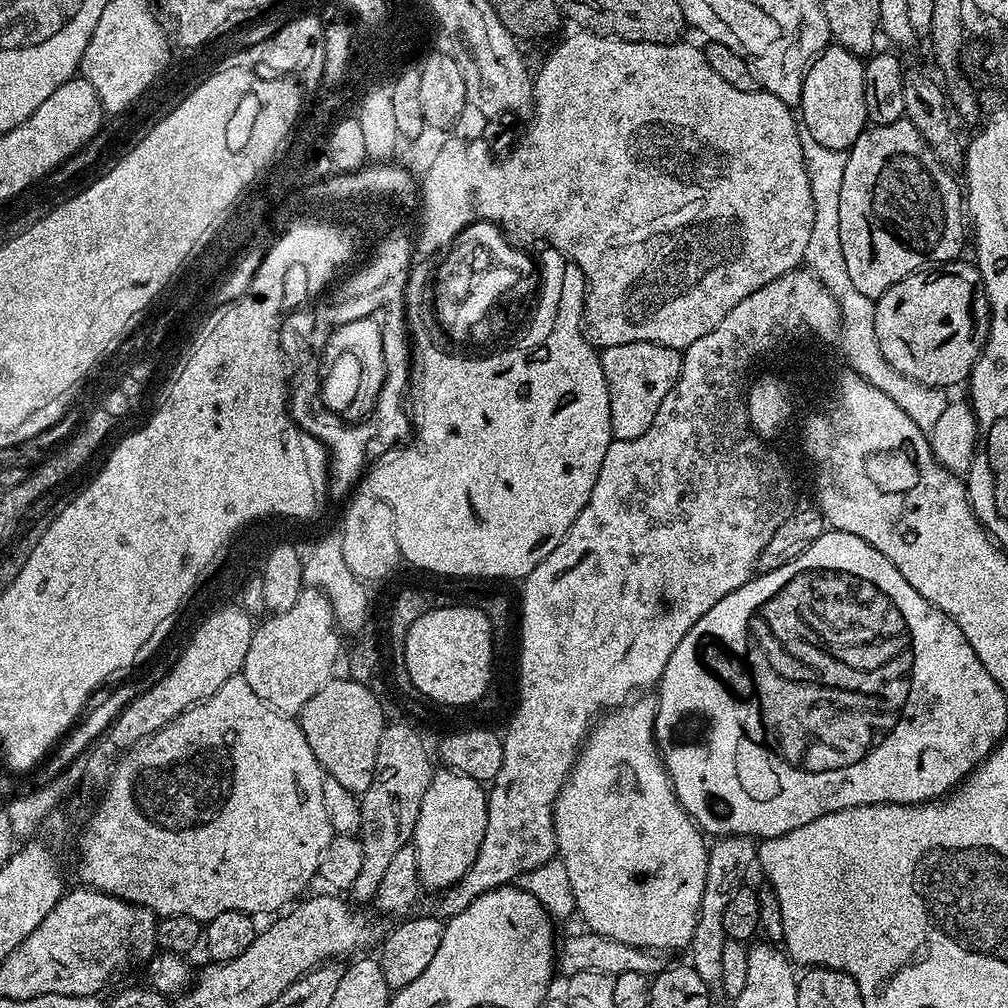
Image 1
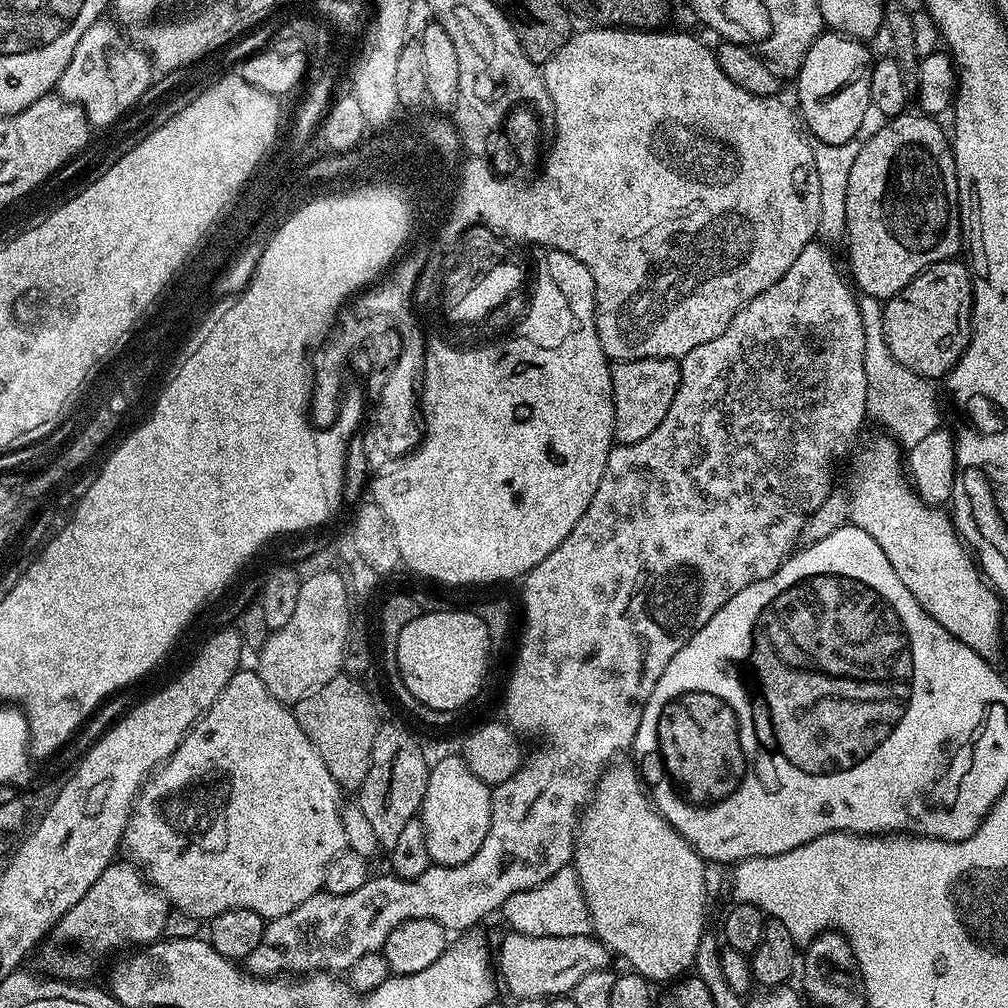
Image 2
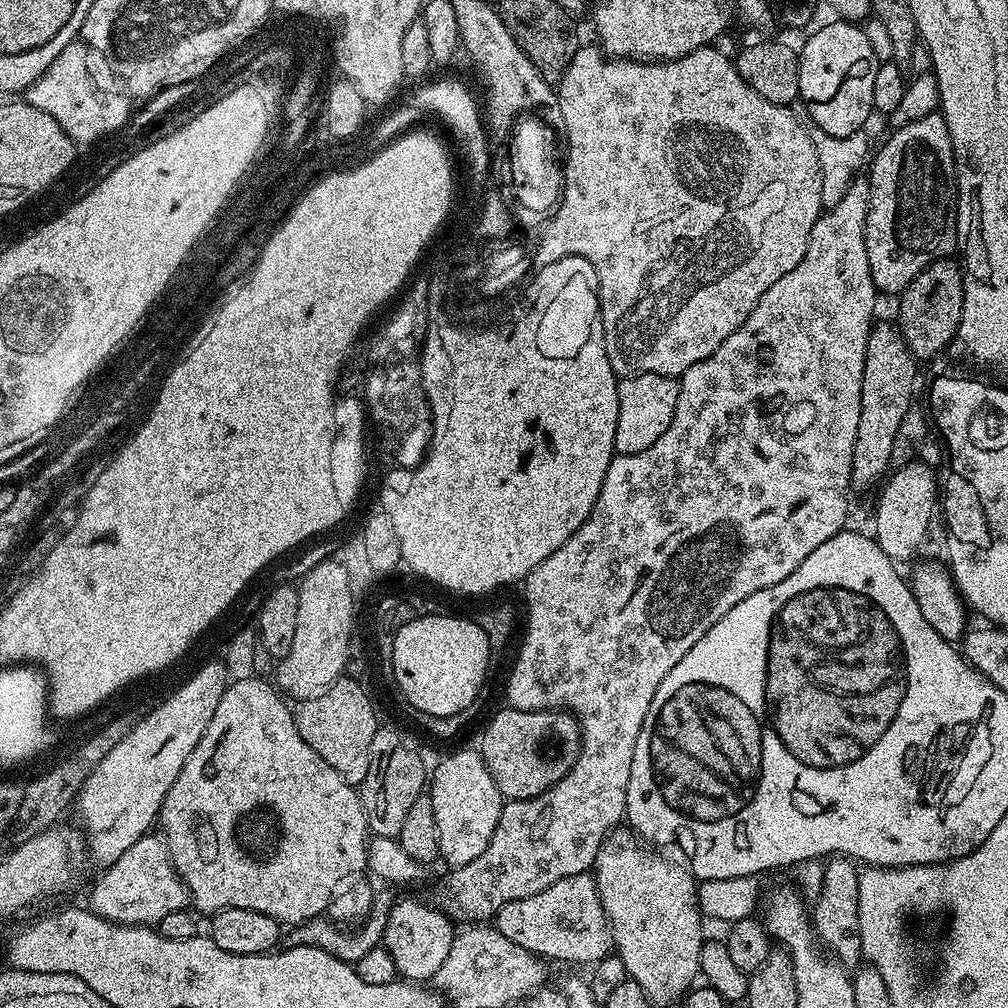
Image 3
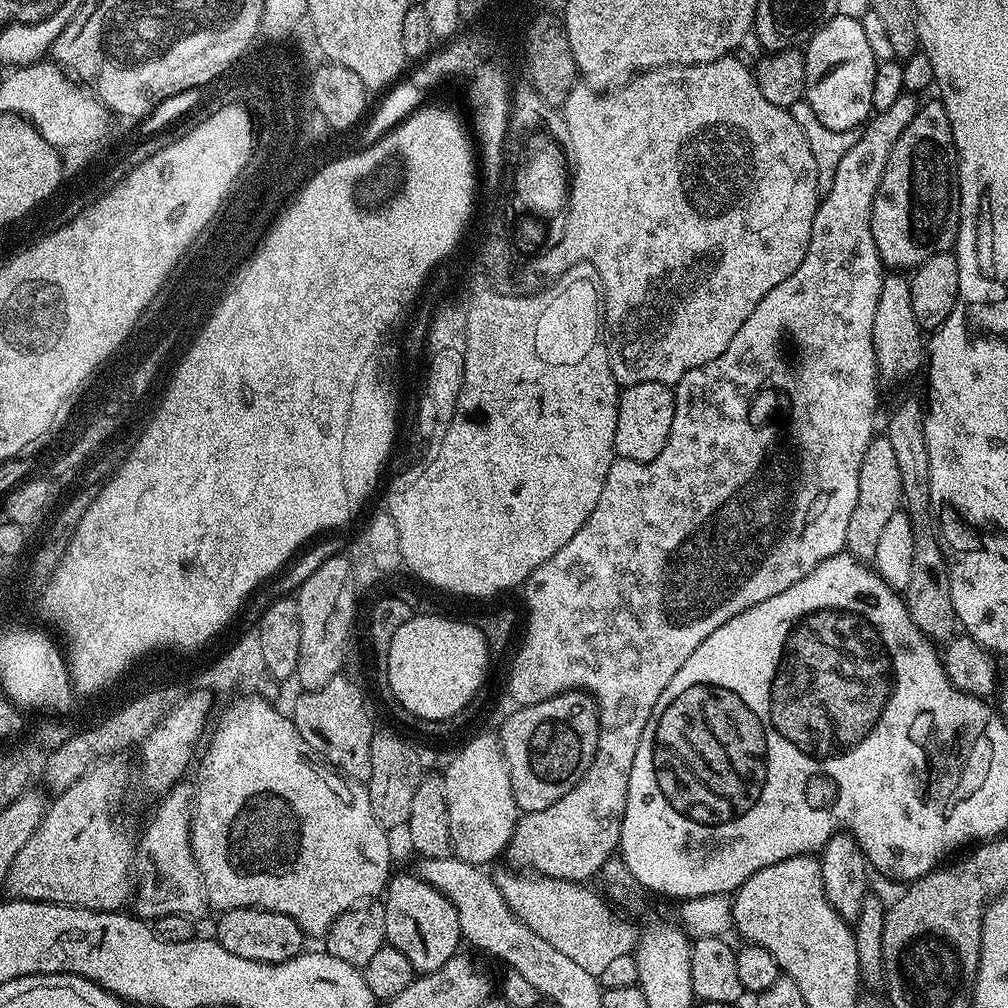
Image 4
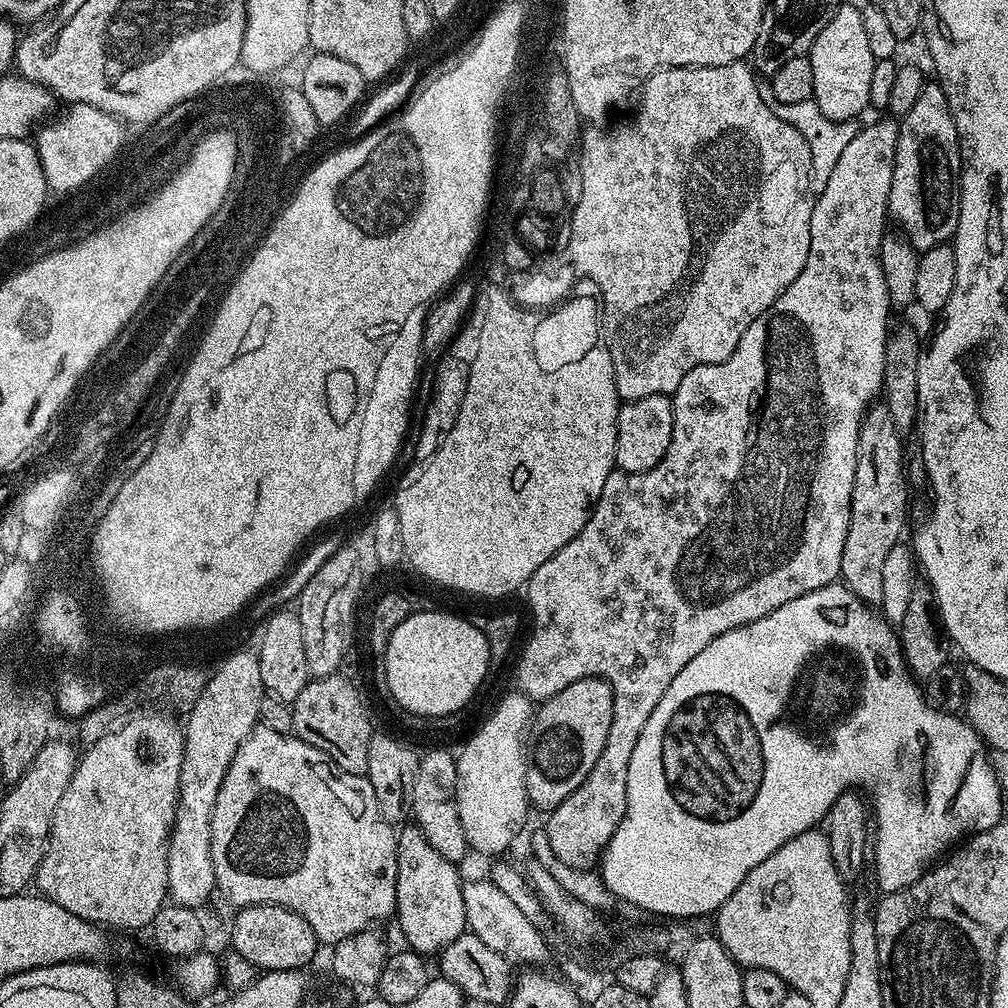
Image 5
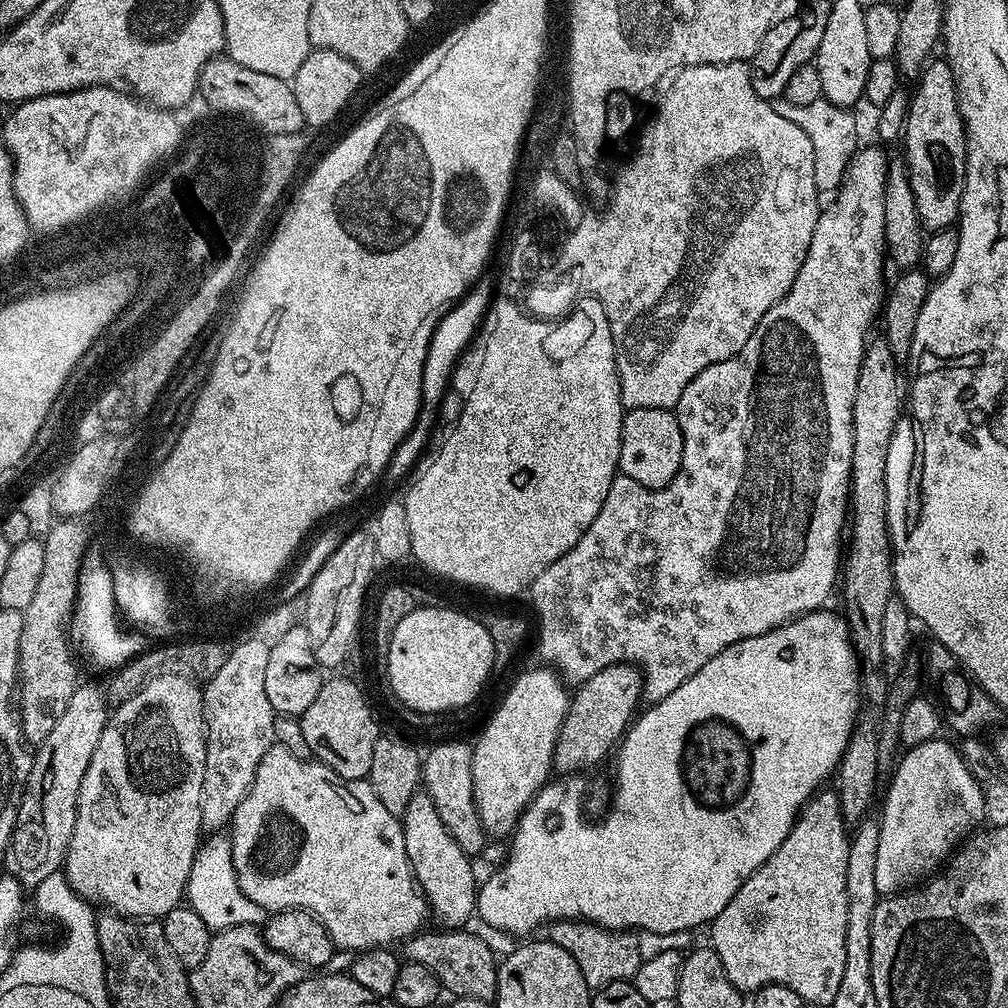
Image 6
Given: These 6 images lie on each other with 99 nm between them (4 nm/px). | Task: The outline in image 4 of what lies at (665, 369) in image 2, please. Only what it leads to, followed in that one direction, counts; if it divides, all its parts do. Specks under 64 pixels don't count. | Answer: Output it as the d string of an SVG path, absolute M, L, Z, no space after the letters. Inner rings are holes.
M638 382L627 385L620 392L618 422L614 430L614 446L616 456L622 460L650 463L658 454L662 454L662 446L666 446L666 438L670 434L670 426L674 426L674 406L676 393L662 382Z

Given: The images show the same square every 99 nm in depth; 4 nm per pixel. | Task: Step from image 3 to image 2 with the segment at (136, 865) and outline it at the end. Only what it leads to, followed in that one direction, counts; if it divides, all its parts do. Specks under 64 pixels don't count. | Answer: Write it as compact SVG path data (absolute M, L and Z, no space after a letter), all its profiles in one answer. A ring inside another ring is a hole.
M114 862L109 868L102 870L98 882L94 882L94 886L90 886L90 890L86 890L86 894L82 894L82 898L78 898L78 903L75 906L70 906L70 910L66 910L66 914L52 929L50 940L56 944L68 944L73 940L76 943L76 952L63 952L60 948L54 949L44 964L45 970L48 971L45 973L49 977L69 982L87 981L89 979L87 976L92 972L92 960L98 959L99 956L108 956L111 952L121 951L120 953L123 953L125 950L139 950L149 944L155 944L164 936L166 918L170 911L168 900L158 888L144 879L135 864L120 863Z

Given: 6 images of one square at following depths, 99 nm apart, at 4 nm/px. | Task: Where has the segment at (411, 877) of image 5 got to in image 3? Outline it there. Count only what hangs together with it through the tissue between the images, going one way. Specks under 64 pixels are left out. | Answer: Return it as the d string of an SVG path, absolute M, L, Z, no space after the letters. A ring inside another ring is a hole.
M397 899L386 918L382 947L394 958L397 973L409 982L431 981L446 962L446 954L450 954L453 921L429 901L428 904L424 900Z

